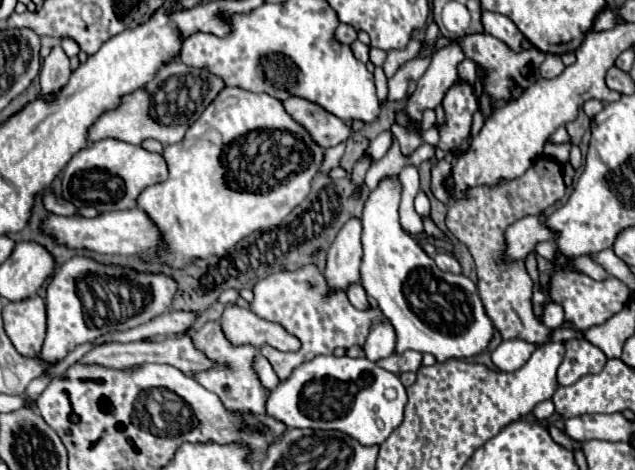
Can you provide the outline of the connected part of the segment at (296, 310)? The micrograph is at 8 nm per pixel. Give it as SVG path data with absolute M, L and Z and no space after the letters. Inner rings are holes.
M313 263L303 265L299 271L279 271L267 275L253 285L253 295L251 313L259 315L265 321L281 325L287 333L295 335L301 341L299 351L277 351L271 345L261 345L261 355L267 357L281 381L289 379L295 367L311 361L317 355L331 355L337 347L363 347L371 331L371 323L379 323L379 319L387 321L387 317L379 309L359 311L349 303L343 291L331 291L331 287L327 287L327 279L323 279L323 271Z

